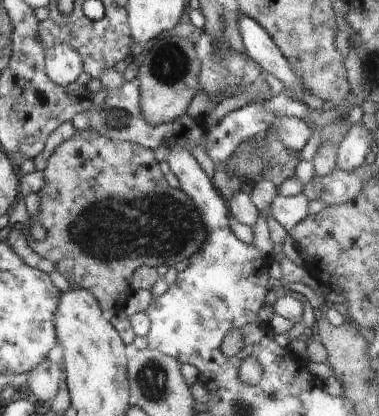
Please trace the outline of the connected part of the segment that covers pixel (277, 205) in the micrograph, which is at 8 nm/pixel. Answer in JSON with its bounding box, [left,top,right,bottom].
[261,194,310,232]

